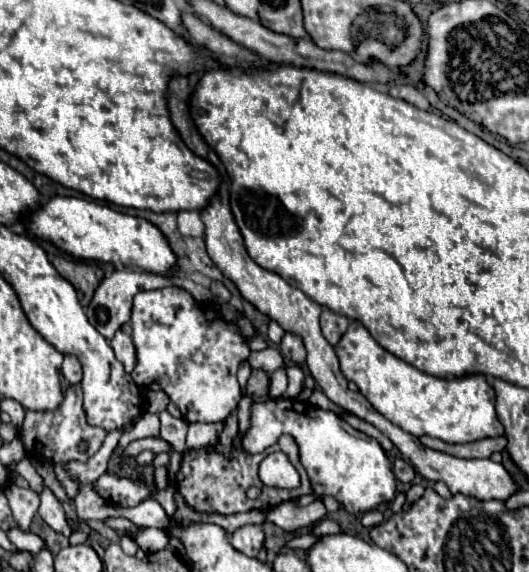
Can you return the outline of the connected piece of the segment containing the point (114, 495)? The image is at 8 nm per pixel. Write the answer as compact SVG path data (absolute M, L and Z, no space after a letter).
M103 474L95 482L95 490L113 506L137 506L139 502L151 496L151 492L135 480L117 478L111 474Z

